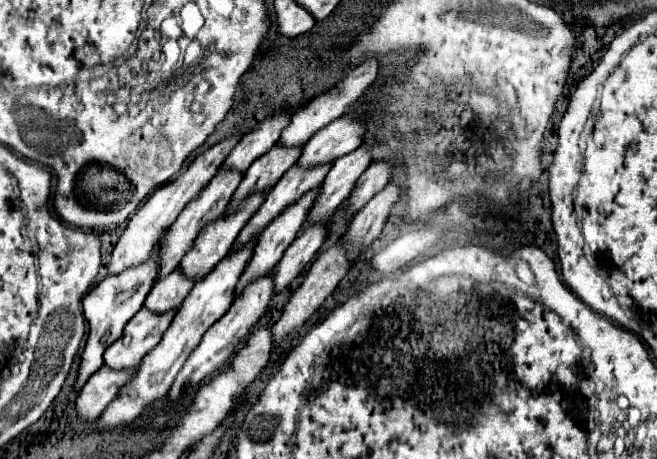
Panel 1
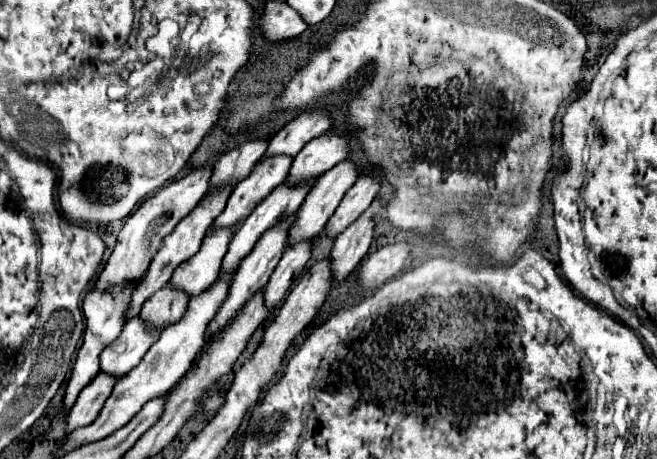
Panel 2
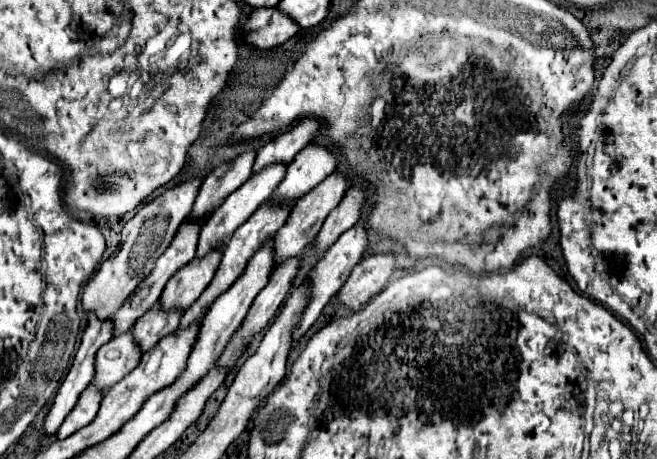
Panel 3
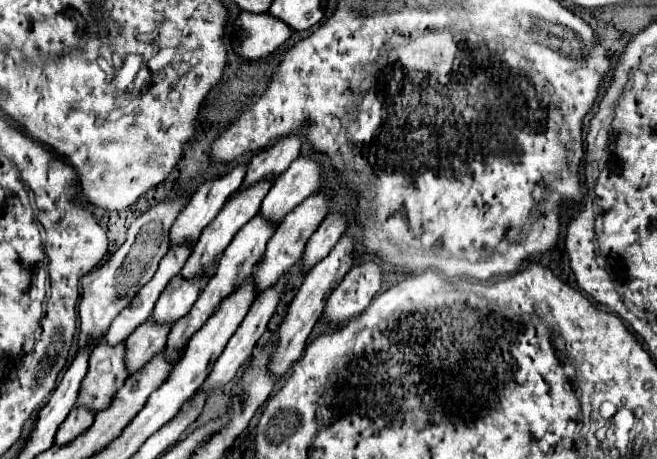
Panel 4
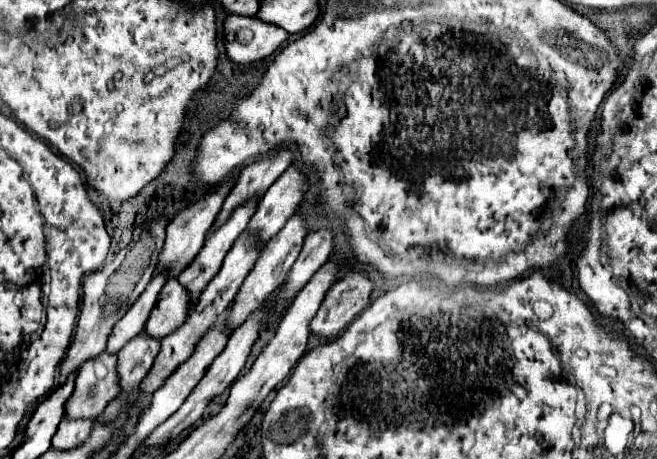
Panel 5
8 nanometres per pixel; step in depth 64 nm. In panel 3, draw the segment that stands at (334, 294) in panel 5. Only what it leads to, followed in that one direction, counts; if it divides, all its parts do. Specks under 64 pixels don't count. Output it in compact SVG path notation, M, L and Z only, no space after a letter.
M372 254L360 260L352 274L348 276L346 284L338 290L338 300L346 304L350 310L360 310L374 294L378 294L384 284L388 282L390 274L396 268L396 254Z

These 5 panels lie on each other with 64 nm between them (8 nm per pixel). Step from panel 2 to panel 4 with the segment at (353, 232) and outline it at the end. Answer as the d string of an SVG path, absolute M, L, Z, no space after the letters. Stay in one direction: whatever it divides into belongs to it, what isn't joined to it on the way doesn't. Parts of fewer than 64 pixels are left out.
M344 234L338 244L332 248L332 252L320 260L304 278L304 284L300 286L296 298L292 300L290 308L288 308L288 314L284 318L284 322L280 324L280 340L278 340L278 348L276 348L276 354L270 362L270 368L274 372L274 376L284 376L288 366L292 362L296 362L304 350L304 344L306 344L306 338L308 334L312 332L316 320L320 318L324 306L326 306L326 300L328 296L334 292L334 288L342 282L342 278L346 276L346 272L352 268L354 264L354 246L356 246L356 238L354 236L348 236Z

